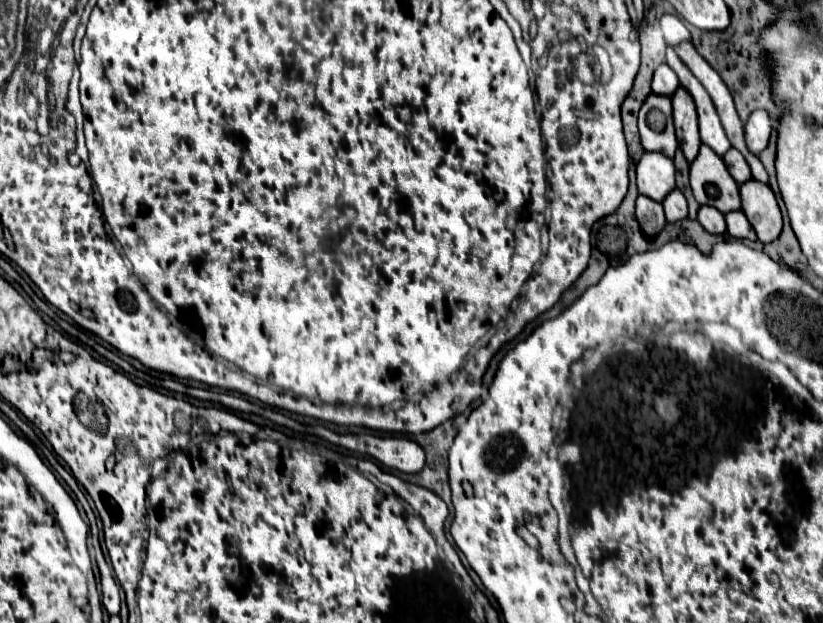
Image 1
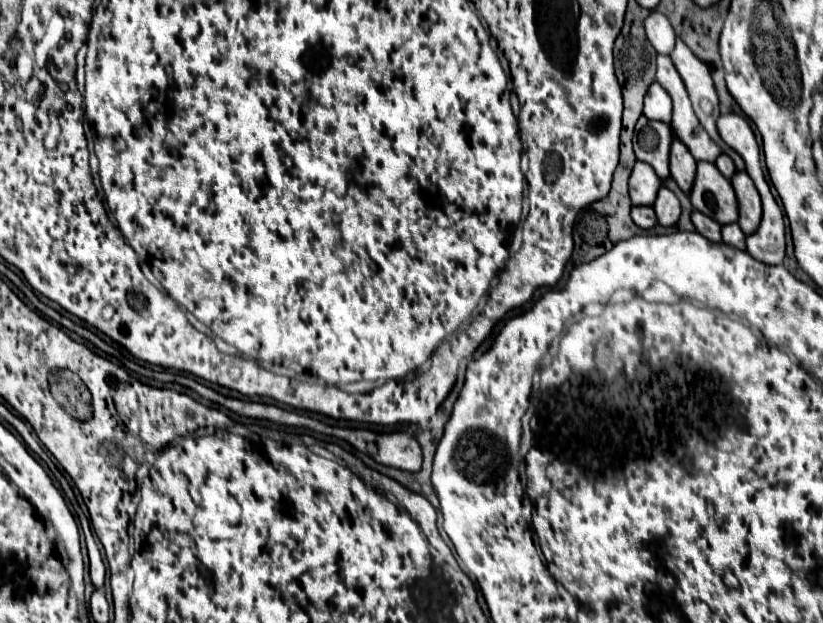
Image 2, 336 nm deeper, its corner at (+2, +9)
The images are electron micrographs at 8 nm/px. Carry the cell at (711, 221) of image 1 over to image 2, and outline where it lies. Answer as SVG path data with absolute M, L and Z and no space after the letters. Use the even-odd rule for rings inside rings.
M693 211L691 213L691 221L693 221L697 233L701 233L703 237L707 237L709 241L715 241L715 243L721 241L721 225L717 221L709 219L701 211Z

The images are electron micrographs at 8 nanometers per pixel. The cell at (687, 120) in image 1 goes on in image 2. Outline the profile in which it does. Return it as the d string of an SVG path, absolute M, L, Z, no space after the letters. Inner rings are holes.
M673 139L671 145L671 177L677 181L679 189L689 195L695 179L695 159L689 155L687 147L681 145L677 139Z

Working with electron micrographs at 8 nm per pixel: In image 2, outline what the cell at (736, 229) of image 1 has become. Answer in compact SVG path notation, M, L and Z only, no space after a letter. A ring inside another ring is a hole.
M737 223L725 225L721 233L723 233L723 241L725 241L727 245L733 245L733 247L745 251L745 235L743 235L743 231L739 229Z

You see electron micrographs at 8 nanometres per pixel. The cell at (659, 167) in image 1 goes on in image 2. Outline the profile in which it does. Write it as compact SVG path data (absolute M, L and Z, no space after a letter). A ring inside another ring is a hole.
M637 161L629 179L629 195L633 205L653 205L659 187L661 187L661 181L655 175L653 167Z

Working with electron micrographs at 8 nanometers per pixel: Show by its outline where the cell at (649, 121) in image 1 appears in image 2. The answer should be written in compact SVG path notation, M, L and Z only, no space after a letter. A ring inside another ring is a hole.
M641 117L635 127L635 155L639 161L649 163L661 181L669 179L669 147L671 127L661 121L649 121Z

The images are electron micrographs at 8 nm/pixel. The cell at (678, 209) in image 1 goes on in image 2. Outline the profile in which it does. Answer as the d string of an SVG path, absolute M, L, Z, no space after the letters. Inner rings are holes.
M667 187L659 189L659 195L657 195L657 201L653 203L653 209L657 213L657 223L663 227L671 227L679 221L679 215L681 215L679 199Z

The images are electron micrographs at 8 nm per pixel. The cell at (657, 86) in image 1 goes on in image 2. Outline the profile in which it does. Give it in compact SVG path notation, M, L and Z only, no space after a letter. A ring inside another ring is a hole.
M653 83L649 87L649 91L647 91L643 115L647 119L657 119L657 121L669 123L669 119L671 119L671 103L669 103L669 95L665 93L663 87L659 87L659 83Z

